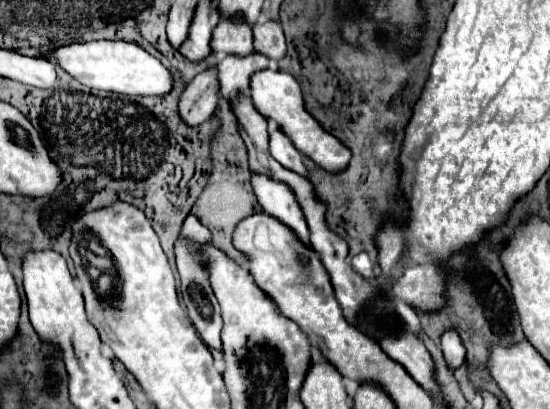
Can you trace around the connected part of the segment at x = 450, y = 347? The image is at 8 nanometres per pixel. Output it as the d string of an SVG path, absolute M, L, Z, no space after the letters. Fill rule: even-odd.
M447 330L443 334L441 348L443 348L443 356L445 356L449 370L455 370L465 362L465 350L463 350L463 344L459 342L459 334L455 334L455 330Z

